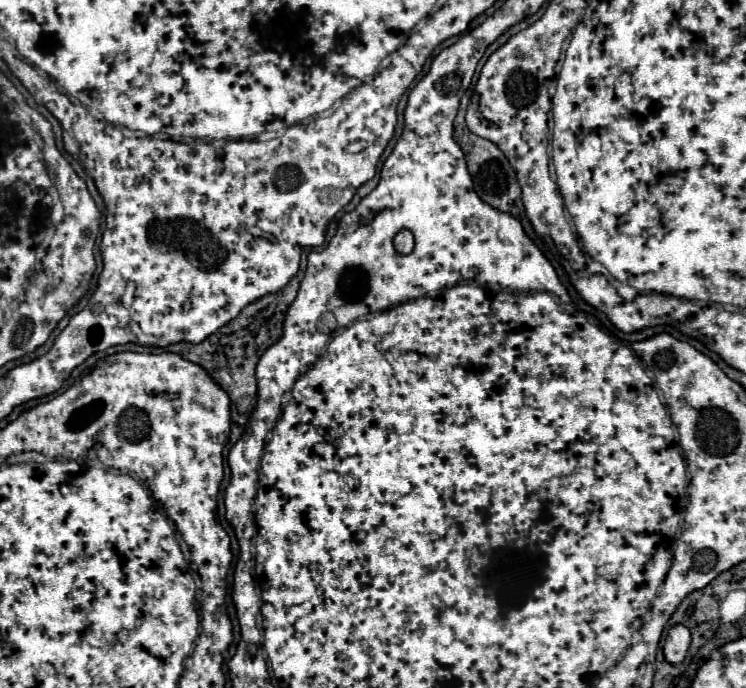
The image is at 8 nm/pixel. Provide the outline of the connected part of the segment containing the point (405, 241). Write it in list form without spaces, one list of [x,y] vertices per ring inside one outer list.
[[[400,230],[394,236],[394,248],[396,248],[398,254],[410,254],[412,248],[414,248],[414,236],[406,234],[406,230]]]

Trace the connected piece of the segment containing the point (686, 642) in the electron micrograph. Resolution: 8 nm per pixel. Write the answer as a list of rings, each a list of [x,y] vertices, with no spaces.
[[[684,624],[672,626],[664,644],[664,658],[670,664],[678,664],[684,660],[688,648],[690,648],[690,630]]]

